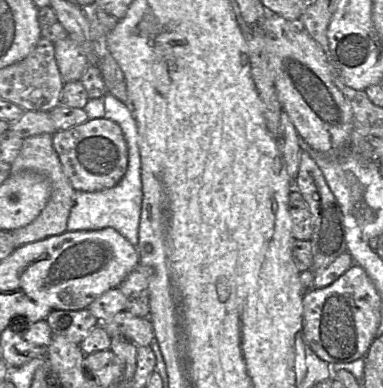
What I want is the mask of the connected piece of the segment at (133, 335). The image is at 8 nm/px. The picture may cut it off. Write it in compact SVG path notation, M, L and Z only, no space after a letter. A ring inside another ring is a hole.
M131 312L117 313L107 322L102 322L110 337L122 337L136 346L148 346L155 338L149 317L135 316Z

